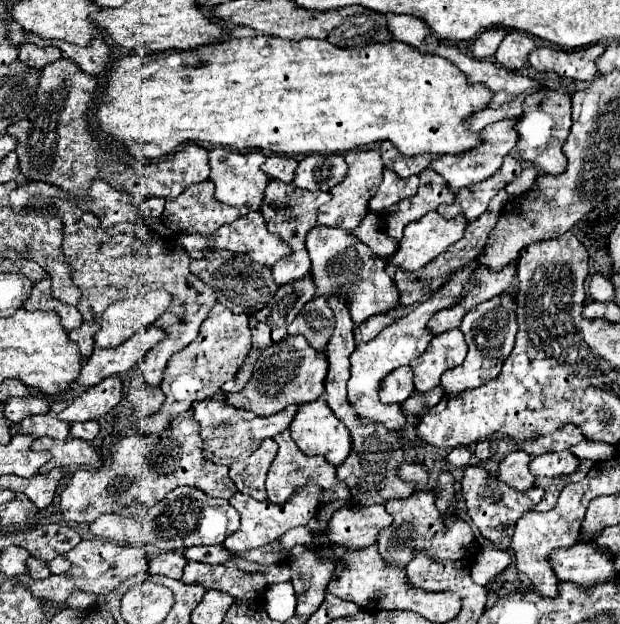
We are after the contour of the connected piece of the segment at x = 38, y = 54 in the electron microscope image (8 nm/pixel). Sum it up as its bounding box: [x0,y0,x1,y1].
[18,42,62,70]

